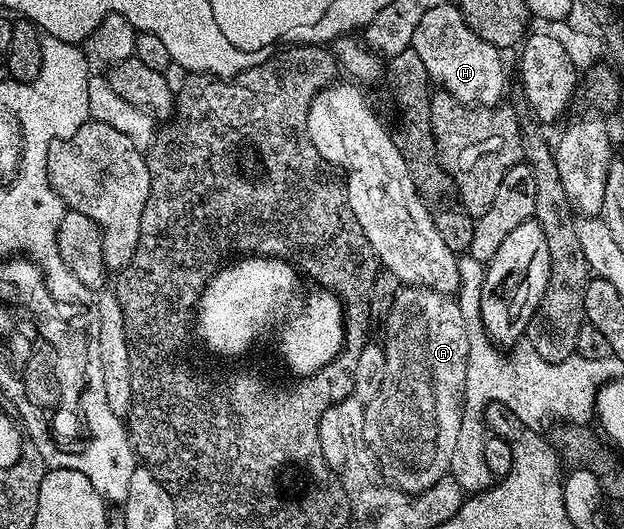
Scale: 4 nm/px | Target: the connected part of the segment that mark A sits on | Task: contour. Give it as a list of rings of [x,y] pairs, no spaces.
[[[404,286],[396,294],[392,307],[388,310],[388,339],[382,342],[386,352],[386,377],[382,379],[382,388],[372,398],[367,399],[364,408],[364,439],[368,441],[380,465],[380,472],[391,485],[408,494],[421,494],[438,480],[442,480],[450,471],[450,460],[458,439],[459,425],[462,424],[464,410],[464,385],[466,384],[466,358],[470,347],[467,344],[465,321],[455,297],[428,290],[425,286]]]

